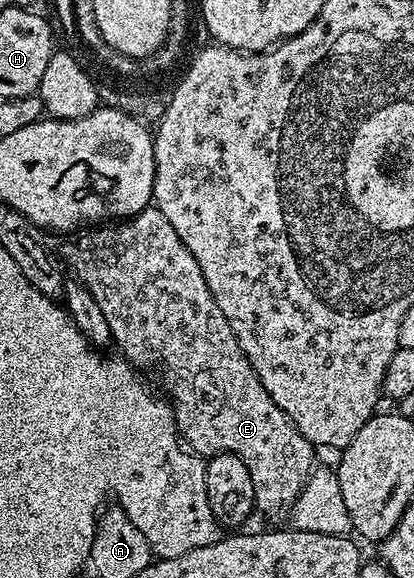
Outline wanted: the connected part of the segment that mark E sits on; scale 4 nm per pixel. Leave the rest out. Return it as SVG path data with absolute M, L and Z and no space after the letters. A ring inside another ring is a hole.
M148 208L141 211L140 214L134 214L132 218L119 220L114 224L99 224L94 228L84 229L79 236L80 238L72 246L64 248L62 257L64 259L67 257L71 261L71 270L75 273L72 275L78 282L85 284L85 288L89 288L89 292L93 292L93 300L97 300L101 312L105 312L105 320L109 320L114 345L116 347L119 345L118 353L140 371L156 370L163 377L163 386L167 389L165 394L171 403L171 409L175 412L175 429L179 431L180 439L199 456L212 454L241 456L245 460L245 468L249 468L249 476L253 476L255 510L258 513L263 513L267 518L285 517L286 519L295 501L298 500L303 486L311 477L313 467L317 462L315 461L316 447L312 446L309 440L305 440L305 436L301 436L301 432L295 427L293 420L289 420L289 416L285 416L285 412L281 412L281 408L277 408L277 404L273 404L273 396L269 396L269 392L265 392L257 372L253 372L245 352L241 352L241 344L237 344L237 336L233 336L233 328L229 328L221 308L217 308L217 300L213 300L213 292L209 292L209 284L205 284L205 276L201 276L201 264L197 264L197 260L193 260L193 252L189 252L189 248L185 248L185 244L181 244L181 236L177 236L173 224L169 224L169 220L165 220L165 216L159 210Z

